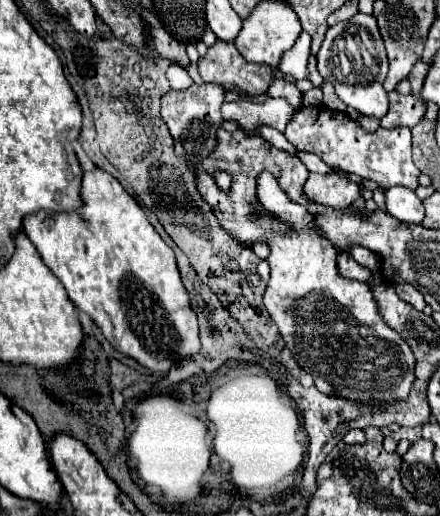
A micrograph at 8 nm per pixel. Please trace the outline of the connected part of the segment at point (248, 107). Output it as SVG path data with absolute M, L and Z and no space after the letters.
M235 100L222 104L222 118L238 122L238 128L246 134L258 134L262 126L270 126L284 132L290 120L290 104L286 100L266 100L263 103Z

